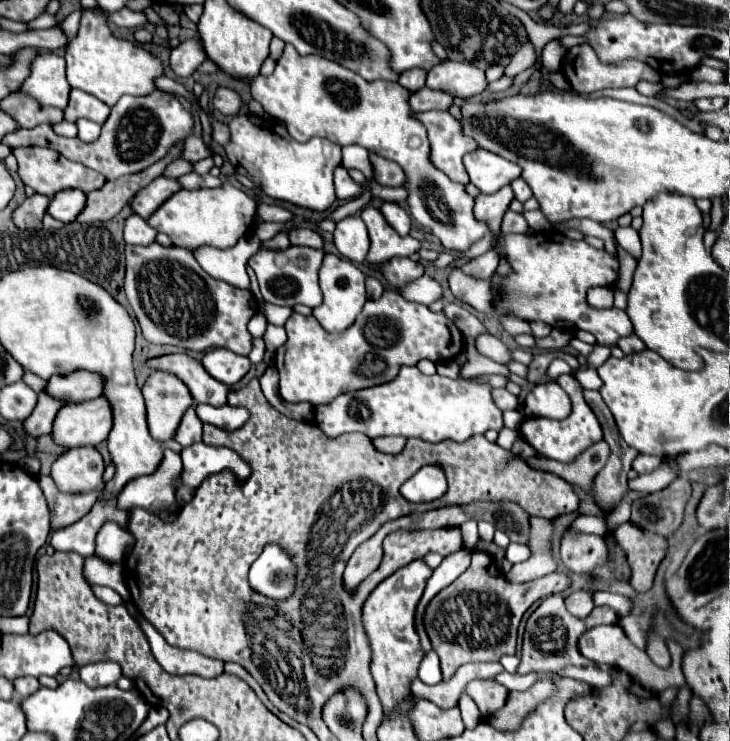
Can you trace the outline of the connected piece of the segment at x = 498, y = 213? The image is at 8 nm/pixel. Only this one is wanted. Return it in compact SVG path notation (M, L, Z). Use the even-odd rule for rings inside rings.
M503 186L495 194L479 194L475 198L475 212L473 214L479 222L485 222L489 226L489 230L497 230L513 198L515 196L513 196L511 186Z

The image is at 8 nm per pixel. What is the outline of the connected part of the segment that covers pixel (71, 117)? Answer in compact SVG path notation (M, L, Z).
M71 90L69 104L65 108L65 120L75 122L79 118L87 118L87 120L103 124L109 116L109 110L111 108L107 104L103 104L101 100L97 100L95 96L89 96L81 90Z

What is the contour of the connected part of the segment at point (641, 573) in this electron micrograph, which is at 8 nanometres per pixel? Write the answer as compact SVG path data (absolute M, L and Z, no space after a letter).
M631 522L621 524L615 530L615 538L627 554L627 562L633 570L631 580L641 580L641 588L651 588L657 566L667 552L667 540L663 536L645 532Z

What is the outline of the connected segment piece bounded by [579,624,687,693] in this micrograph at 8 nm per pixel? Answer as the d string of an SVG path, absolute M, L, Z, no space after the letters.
M597 626L597 628L591 628L589 632L585 632L583 636L581 636L581 640L579 640L579 652L587 658L587 660L591 660L591 662L597 662L597 664L607 664L607 666L619 666L621 670L625 670L625 672L629 672L631 676L633 676L633 680L635 682L639 682L639 684L647 684L647 687L652 692L660 693L667 688L671 688L671 686L683 686L683 684L687 684L685 682L685 676L683 676L683 672L681 672L681 658L683 658L683 646L679 644L679 642L675 642L675 640L669 640L669 644L673 644L673 662L671 662L671 666L667 668L667 670L659 670L655 664L653 664L653 660L647 656L647 652L643 652L643 650L639 650L639 648L635 648L633 644L631 644L631 640L627 640L627 634L623 632L623 628L621 626Z

